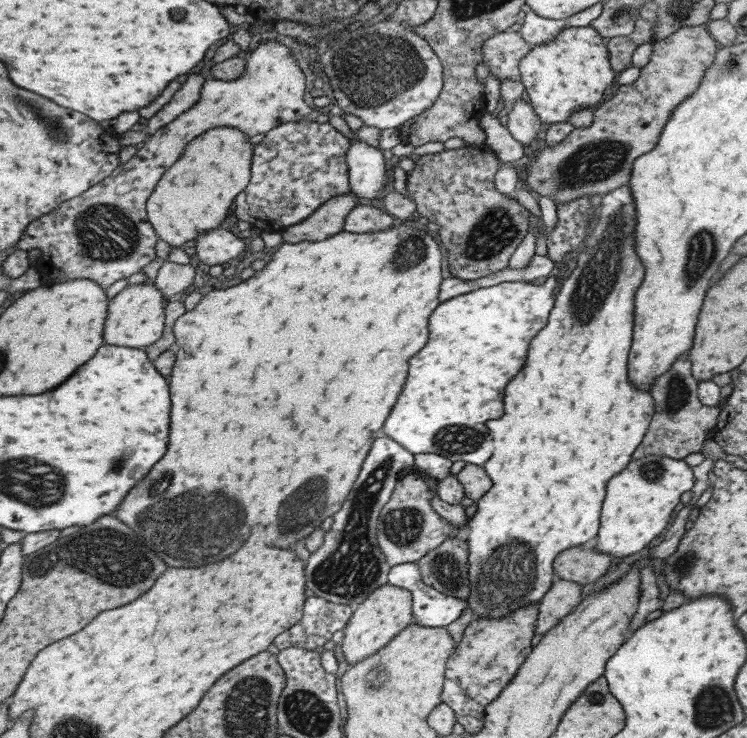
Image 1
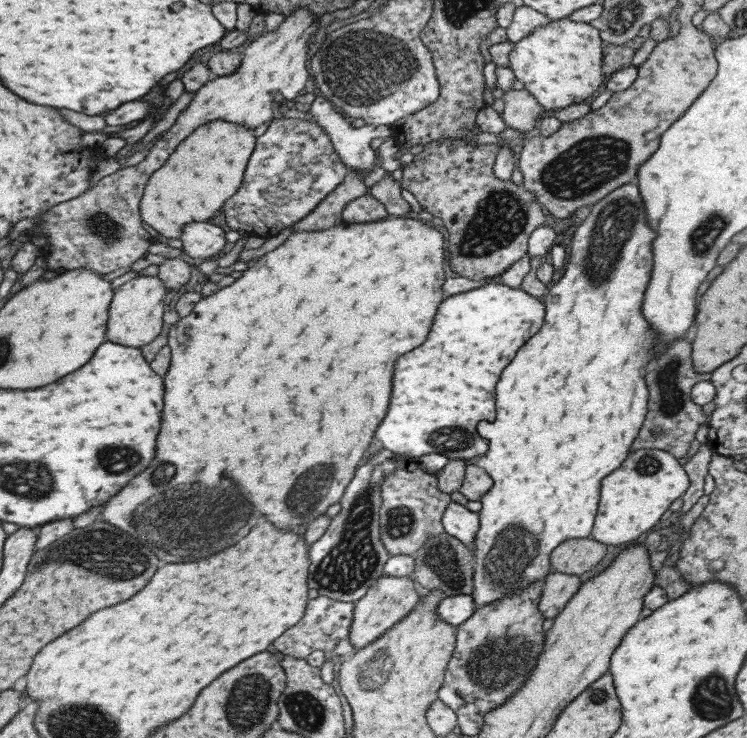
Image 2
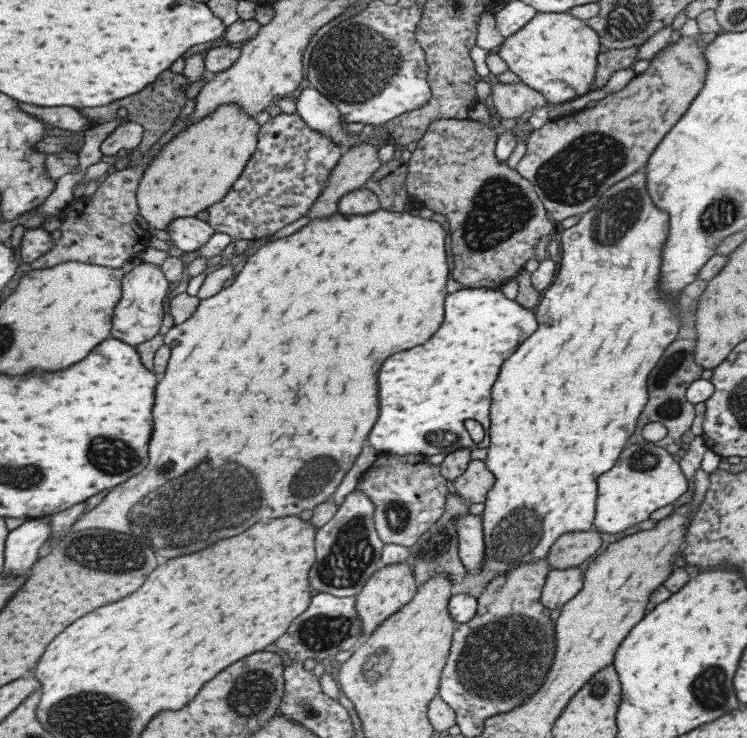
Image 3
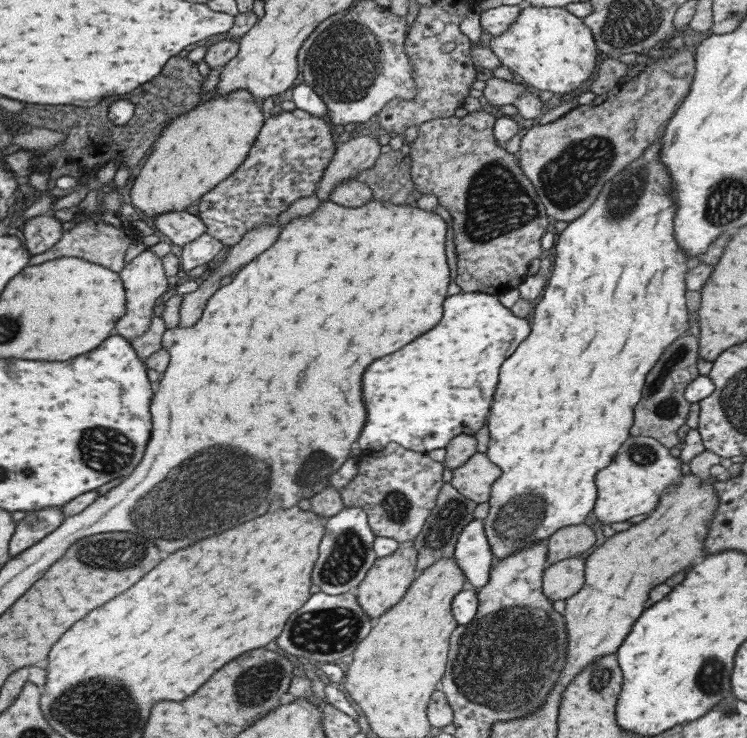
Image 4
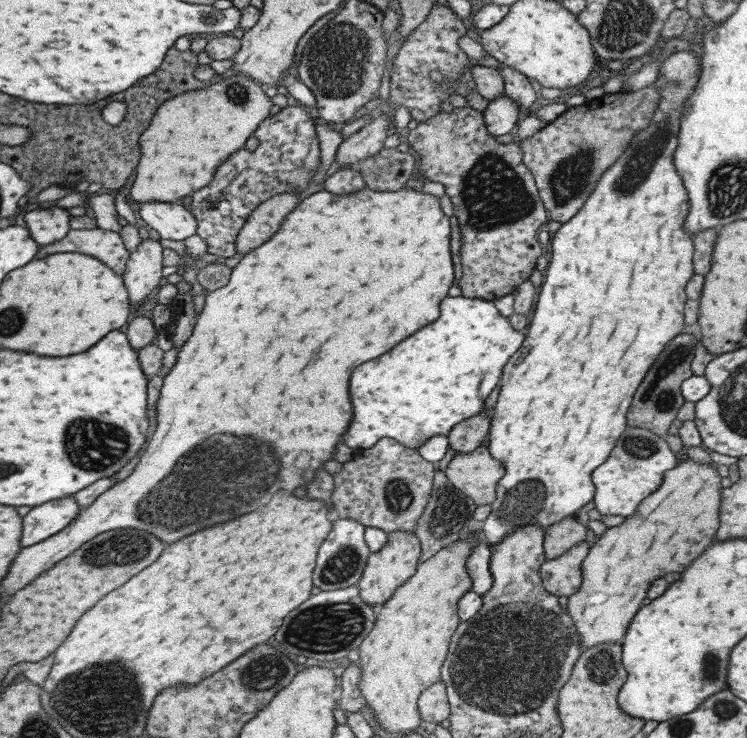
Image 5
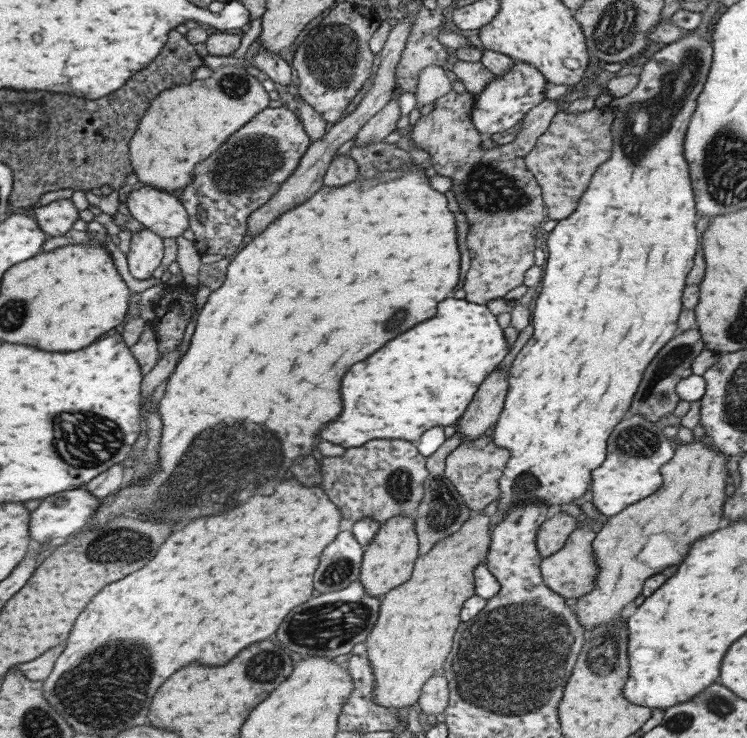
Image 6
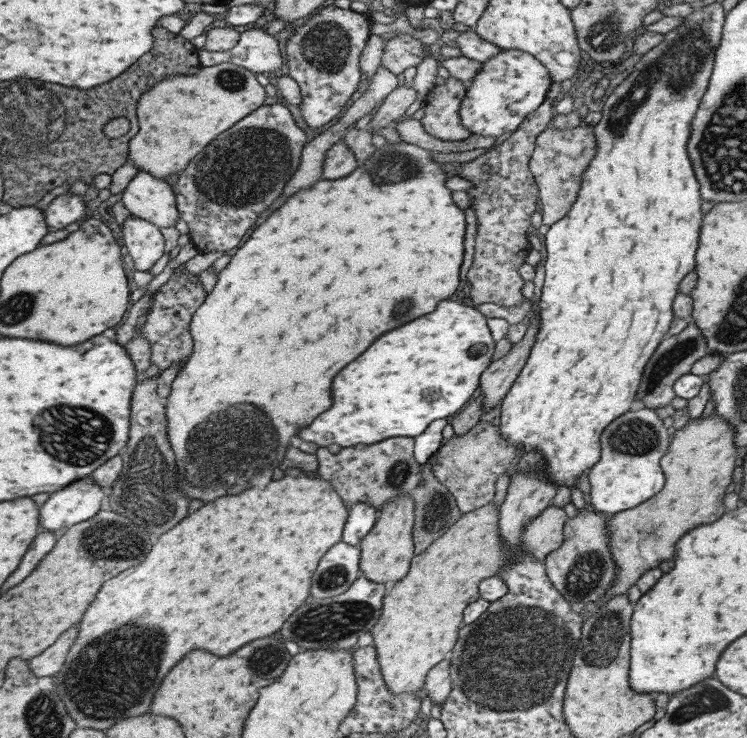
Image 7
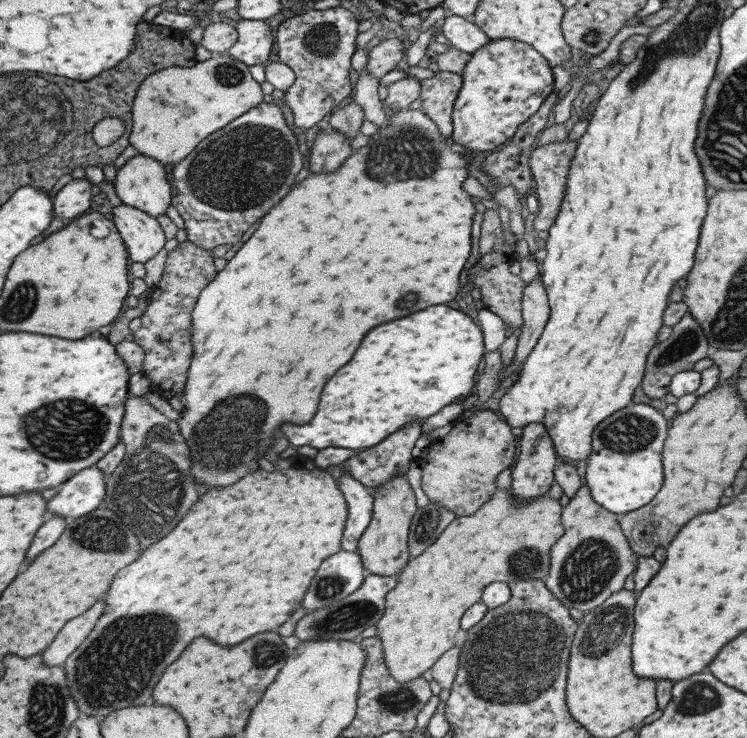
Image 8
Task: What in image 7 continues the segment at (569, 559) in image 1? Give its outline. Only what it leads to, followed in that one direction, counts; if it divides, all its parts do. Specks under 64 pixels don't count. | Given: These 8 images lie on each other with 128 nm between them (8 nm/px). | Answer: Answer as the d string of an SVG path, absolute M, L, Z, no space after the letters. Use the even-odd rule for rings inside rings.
M550 505L522 531L521 548L536 560L544 563L547 554L560 548L564 540L564 523L568 520L564 508Z

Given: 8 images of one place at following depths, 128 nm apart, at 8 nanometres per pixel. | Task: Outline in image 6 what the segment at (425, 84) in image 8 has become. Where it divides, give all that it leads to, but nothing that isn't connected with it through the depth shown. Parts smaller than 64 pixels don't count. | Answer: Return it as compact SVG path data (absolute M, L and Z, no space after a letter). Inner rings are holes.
M450 92L434 102L434 110L421 118L413 126L411 140L416 147L428 152L430 162L434 170L440 176L451 178L452 191L458 198L458 204L462 212L468 216L468 248L471 257L471 265L464 278L465 299L474 304L486 304L504 296L520 286L524 282L524 273L534 266L535 257L538 253L534 245L536 227L541 222L547 222L546 205L543 203L540 185L534 175L525 165L525 157L534 149L539 136L549 127L554 116L561 111L560 104L553 100L545 99L542 103L532 108L518 127L519 135L508 144L498 148L482 148L481 132L472 125L472 108L474 108L474 96L471 93L458 94Z

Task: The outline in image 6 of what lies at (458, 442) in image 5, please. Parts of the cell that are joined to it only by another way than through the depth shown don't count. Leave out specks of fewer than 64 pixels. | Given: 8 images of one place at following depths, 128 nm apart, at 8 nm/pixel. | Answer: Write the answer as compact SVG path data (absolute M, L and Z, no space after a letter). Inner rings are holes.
M494 370L480 384L473 401L455 424L456 433L463 436L462 441L473 441L483 435L491 424L499 419L508 392L509 372Z

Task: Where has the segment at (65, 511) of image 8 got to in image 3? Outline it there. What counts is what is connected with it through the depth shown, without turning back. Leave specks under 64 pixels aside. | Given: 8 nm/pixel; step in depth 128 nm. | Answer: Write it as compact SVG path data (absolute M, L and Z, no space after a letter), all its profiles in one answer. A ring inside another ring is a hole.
M50 517L27 519L6 540L4 574L26 574L51 536Z

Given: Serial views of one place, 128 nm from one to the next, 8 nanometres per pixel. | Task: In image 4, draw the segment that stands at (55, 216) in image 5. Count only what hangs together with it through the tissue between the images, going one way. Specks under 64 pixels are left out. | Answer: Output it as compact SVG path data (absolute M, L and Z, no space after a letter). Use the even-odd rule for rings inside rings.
M34 216L23 227L27 249L31 256L51 249L63 236L62 223L55 216Z

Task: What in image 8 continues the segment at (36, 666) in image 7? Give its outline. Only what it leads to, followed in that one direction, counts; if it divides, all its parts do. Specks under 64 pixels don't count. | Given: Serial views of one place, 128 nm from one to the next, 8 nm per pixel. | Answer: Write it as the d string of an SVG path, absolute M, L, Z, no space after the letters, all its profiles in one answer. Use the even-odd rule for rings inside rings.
M98 600L92 610L80 614L78 618L74 618L72 622L68 622L60 634L56 636L56 640L48 646L48 650L44 652L44 666L56 666L62 664L90 634L90 630L94 628L94 624L98 622L100 614L104 612L104 600Z

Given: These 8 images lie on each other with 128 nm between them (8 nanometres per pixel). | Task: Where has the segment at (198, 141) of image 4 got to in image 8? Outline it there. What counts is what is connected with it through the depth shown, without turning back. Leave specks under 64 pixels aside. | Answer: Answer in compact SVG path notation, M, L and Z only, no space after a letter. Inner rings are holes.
M225 53L212 54L211 58L197 61L190 68L168 67L147 75L146 80L138 86L138 92L133 102L133 127L129 136L129 145L138 150L138 154L156 159L165 164L176 164L190 155L196 148L198 140L204 140L212 132L222 126L231 124L240 116L248 113L264 102L261 84L252 77L248 65L232 58Z

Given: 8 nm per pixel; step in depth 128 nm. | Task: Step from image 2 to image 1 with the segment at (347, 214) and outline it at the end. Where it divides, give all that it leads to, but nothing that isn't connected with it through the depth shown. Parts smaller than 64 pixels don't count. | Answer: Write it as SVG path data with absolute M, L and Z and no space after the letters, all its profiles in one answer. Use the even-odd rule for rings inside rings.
M356 205L346 216L344 231L362 232L381 231L393 227L396 218L382 212L378 207L371 205Z

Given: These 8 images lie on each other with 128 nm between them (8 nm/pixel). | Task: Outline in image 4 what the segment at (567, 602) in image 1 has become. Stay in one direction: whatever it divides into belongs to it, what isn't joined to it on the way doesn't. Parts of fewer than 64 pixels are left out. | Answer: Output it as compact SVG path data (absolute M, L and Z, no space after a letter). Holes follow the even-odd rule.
M582 555L560 560L544 570L543 592L552 602L576 595L585 581L585 559Z

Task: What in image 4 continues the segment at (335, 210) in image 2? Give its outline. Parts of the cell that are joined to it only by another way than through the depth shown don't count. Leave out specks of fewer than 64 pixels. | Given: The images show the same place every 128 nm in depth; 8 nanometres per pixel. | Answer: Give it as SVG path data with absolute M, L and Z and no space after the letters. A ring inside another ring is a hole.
M371 135L348 137L325 168L315 194L321 200L329 199L331 190L348 179L356 179L358 174L372 165L381 156L378 139Z

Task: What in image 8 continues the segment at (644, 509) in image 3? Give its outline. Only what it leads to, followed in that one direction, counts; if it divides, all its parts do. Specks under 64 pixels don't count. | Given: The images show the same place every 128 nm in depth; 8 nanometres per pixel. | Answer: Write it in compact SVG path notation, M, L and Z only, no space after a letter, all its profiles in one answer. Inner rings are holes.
M630 402L595 428L584 478L592 498L598 504L621 516L638 510L658 494L664 482L660 456L669 429L668 423L669 420L656 408L644 403Z

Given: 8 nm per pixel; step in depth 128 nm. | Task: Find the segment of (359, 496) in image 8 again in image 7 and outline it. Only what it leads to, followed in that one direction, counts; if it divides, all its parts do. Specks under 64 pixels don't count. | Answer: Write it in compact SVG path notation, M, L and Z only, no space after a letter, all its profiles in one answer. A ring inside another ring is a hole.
M356 503L353 507L350 507L342 541L359 547L362 538L374 526L377 515L378 510L366 503Z

